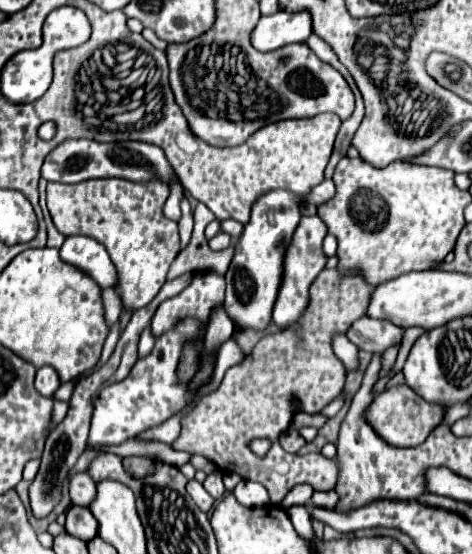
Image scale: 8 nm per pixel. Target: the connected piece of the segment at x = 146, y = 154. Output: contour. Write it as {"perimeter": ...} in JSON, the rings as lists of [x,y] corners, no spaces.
{"perimeter":[[[88,138],[64,140],[46,156],[42,166],[42,178],[54,180],[54,182],[66,182],[66,184],[76,184],[90,178],[126,178],[134,182],[160,178],[170,186],[170,196],[166,200],[164,216],[170,220],[178,220],[180,198],[184,194],[184,188],[180,182],[174,182],[170,174],[172,174],[172,166],[168,164],[162,148],[148,142],[136,142],[136,140],[126,140],[126,142],[96,142]]]}

